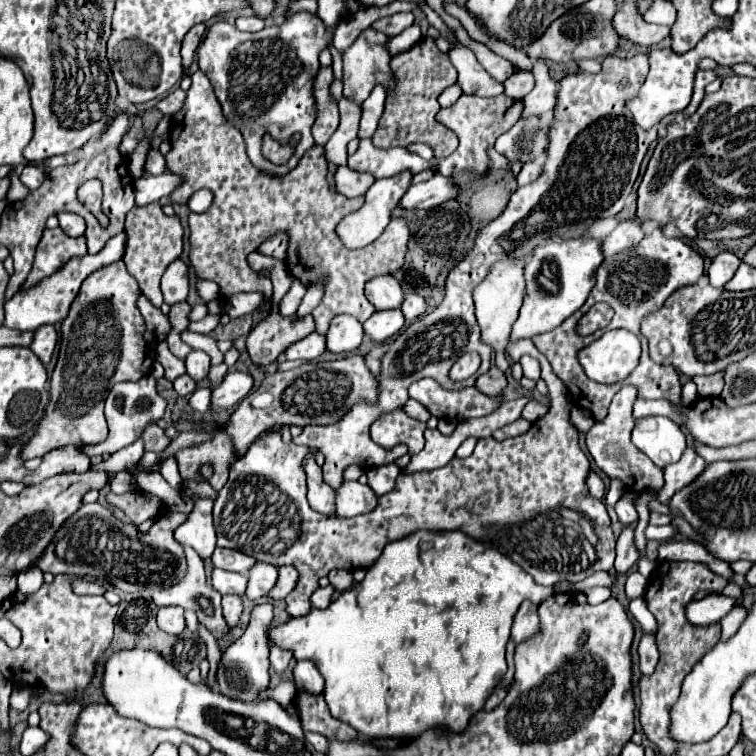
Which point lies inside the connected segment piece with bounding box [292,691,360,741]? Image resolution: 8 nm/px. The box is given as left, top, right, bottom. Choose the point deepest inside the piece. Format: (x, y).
(312, 709)

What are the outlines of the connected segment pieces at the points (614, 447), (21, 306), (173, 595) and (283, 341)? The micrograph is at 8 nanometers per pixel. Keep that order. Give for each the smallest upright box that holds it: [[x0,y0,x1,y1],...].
[[586,385,662,493],[4,232,126,331],[152,547,230,637],[246,309,314,365]]

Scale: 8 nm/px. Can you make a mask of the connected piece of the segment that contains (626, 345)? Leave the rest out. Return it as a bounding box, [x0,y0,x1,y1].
[578,329,640,383]

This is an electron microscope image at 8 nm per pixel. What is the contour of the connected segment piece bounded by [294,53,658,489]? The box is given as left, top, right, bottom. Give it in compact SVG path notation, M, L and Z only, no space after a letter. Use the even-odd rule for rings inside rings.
M638 53L630 59L618 57L618 55L606 55L602 61L602 71L596 75L590 73L568 73L562 81L560 81L560 91L558 91L558 105L554 111L554 127L550 129L550 145L548 145L548 161L544 165L544 173L540 175L538 181L516 189L516 193L512 195L508 207L504 209L504 213L500 217L496 217L494 221L490 221L474 239L474 247L468 251L468 255L452 267L452 271L448 273L446 285L444 285L444 299L440 301L440 305L436 305L436 309L428 315L422 315L420 319L416 319L402 335L398 335L388 351L382 357L382 367L380 367L380 375L376 377L378 381L378 399L376 403L366 403L360 401L356 403L338 423L334 425L308 425L296 439L294 443L298 445L306 445L306 447L316 447L324 453L326 463L322 467L324 471L324 481L336 489L342 483L342 473L348 465L360 465L360 467L378 467L378 465L386 465L386 463L394 463L398 457L408 453L406 445L396 445L392 449L384 449L378 443L374 443L370 439L370 425L384 413L390 413L398 407L402 407L408 399L408 387L410 383L414 383L416 379L422 377L432 377L438 379L438 383L442 383L442 387L454 387L454 389L462 389L466 385L474 385L476 377L486 373L490 369L490 355L492 355L492 347L486 345L480 339L480 327L476 323L474 317L474 303L472 303L472 291L478 283L482 283L488 275L488 267L492 263L496 263L498 259L504 257L522 257L524 253L532 253L534 247L540 245L540 241L548 241L554 237L574 237L574 235L582 235L596 219L600 217L610 217L610 215L618 215L638 179L638 171L642 165L642 159L650 147L650 143L658 137L658 127L654 131L642 131L630 111L626 109L626 101L630 101L634 95L638 95L646 73L648 73L650 65L648 65L648 53ZM468 351L478 351L478 355L482 357L482 365L480 369L464 379L464 381L452 381L450 379L450 367L456 363L456 359Z

